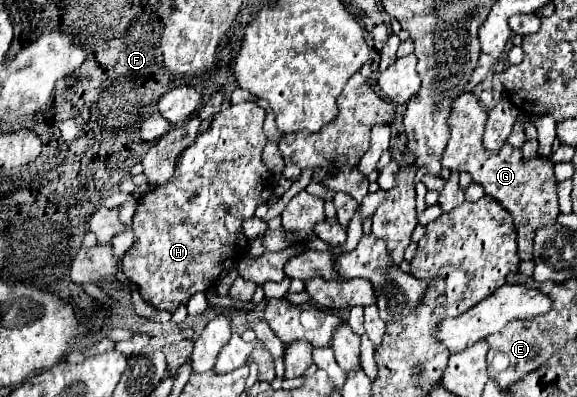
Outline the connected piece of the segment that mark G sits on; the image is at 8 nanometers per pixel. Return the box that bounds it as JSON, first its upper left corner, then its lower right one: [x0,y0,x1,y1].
[442,93,560,261]

